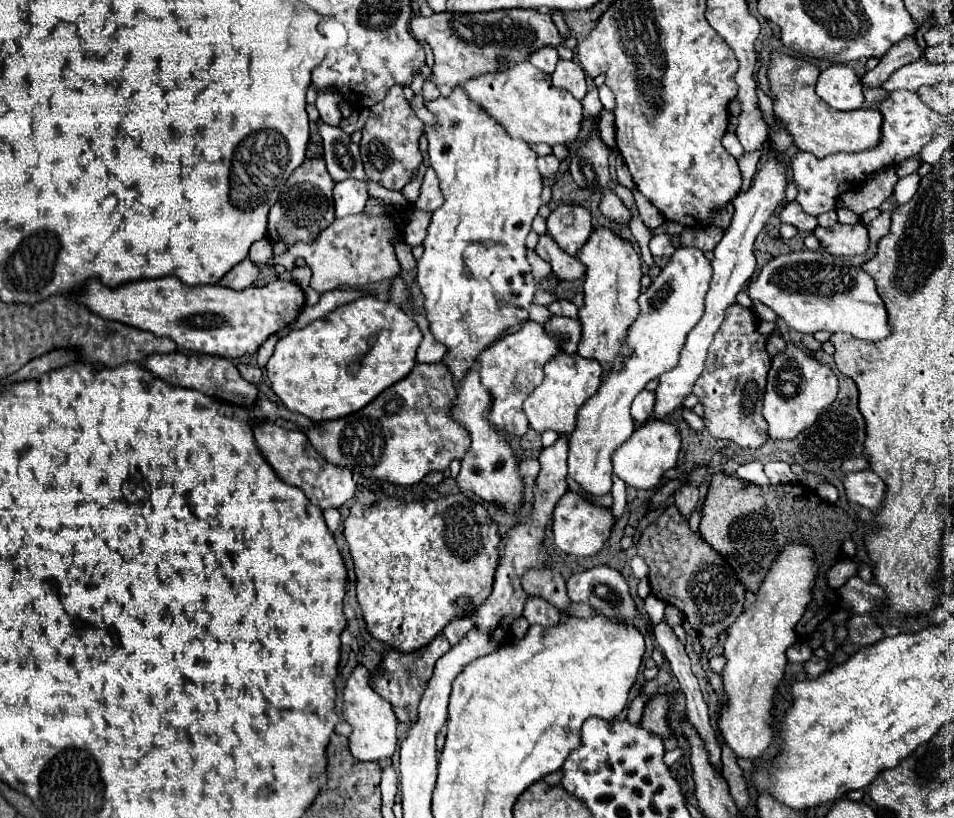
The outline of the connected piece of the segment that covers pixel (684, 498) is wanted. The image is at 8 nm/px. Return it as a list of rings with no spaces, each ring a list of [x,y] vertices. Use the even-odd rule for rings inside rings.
[[[683,483],[683,485],[675,491],[675,505],[677,505],[677,509],[679,509],[685,517],[691,515],[691,511],[693,511],[695,505],[697,505],[697,499],[699,499],[699,491],[697,491],[695,485]]]

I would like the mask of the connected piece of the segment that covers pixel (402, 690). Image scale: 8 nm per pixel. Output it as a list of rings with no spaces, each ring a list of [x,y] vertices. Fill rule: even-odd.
[[[439,635],[435,637],[429,645],[425,645],[423,649],[419,651],[413,651],[413,653],[399,653],[399,651],[393,651],[389,649],[379,665],[379,671],[373,675],[373,689],[391,703],[395,715],[399,721],[403,723],[413,723],[417,721],[417,705],[421,701],[421,693],[425,691],[425,685],[429,683],[429,677],[433,675],[433,665],[437,663],[437,659],[441,655],[445,655],[447,651],[451,649],[449,641]]]

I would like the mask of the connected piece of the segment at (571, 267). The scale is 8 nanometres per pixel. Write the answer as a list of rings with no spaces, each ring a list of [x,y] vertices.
[[[547,235],[539,237],[535,253],[551,265],[551,275],[557,281],[575,281],[575,279],[579,279],[585,273],[585,265],[577,257],[569,257]]]

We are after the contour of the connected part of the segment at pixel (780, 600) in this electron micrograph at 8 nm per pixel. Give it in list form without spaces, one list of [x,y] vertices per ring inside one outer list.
[[[789,541],[789,545],[785,545],[785,549],[777,555],[777,561],[773,561],[773,569],[765,575],[761,589],[755,593],[755,603],[745,609],[727,631],[727,665],[721,675],[729,705],[721,705],[717,725],[721,737],[737,757],[757,759],[773,741],[773,729],[769,725],[773,721],[773,693],[777,683],[783,679],[787,663],[785,651],[797,641],[795,625],[811,603],[815,577],[817,561],[813,561],[813,545],[797,545],[797,541]]]

